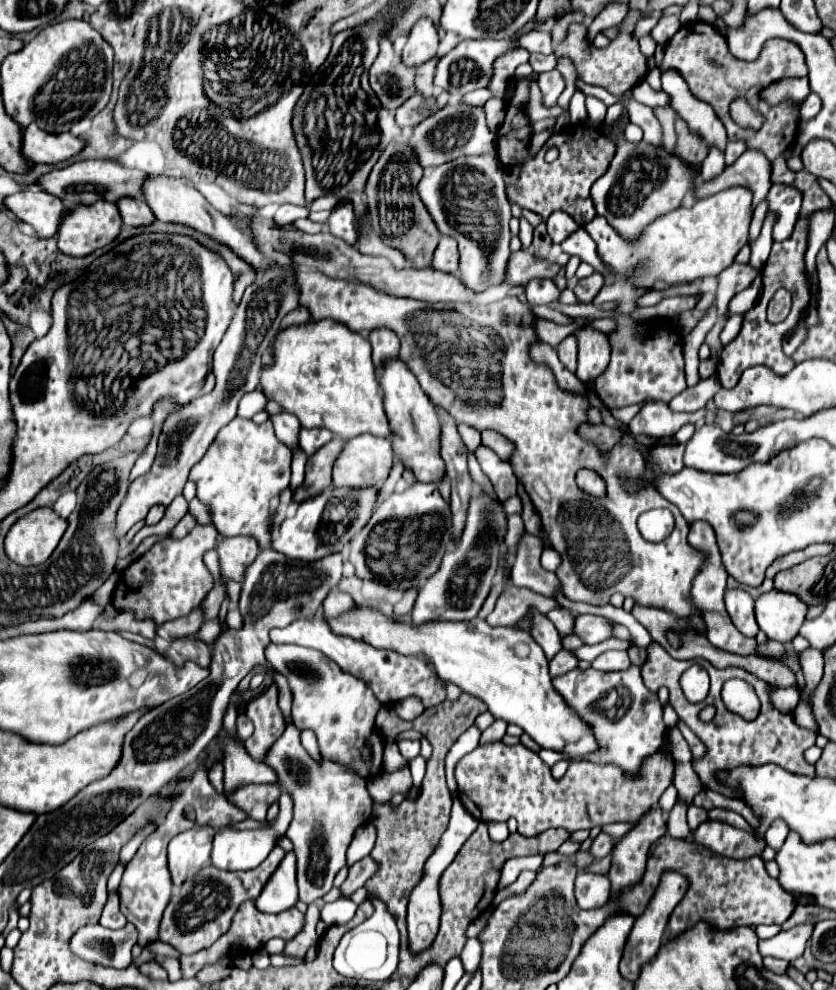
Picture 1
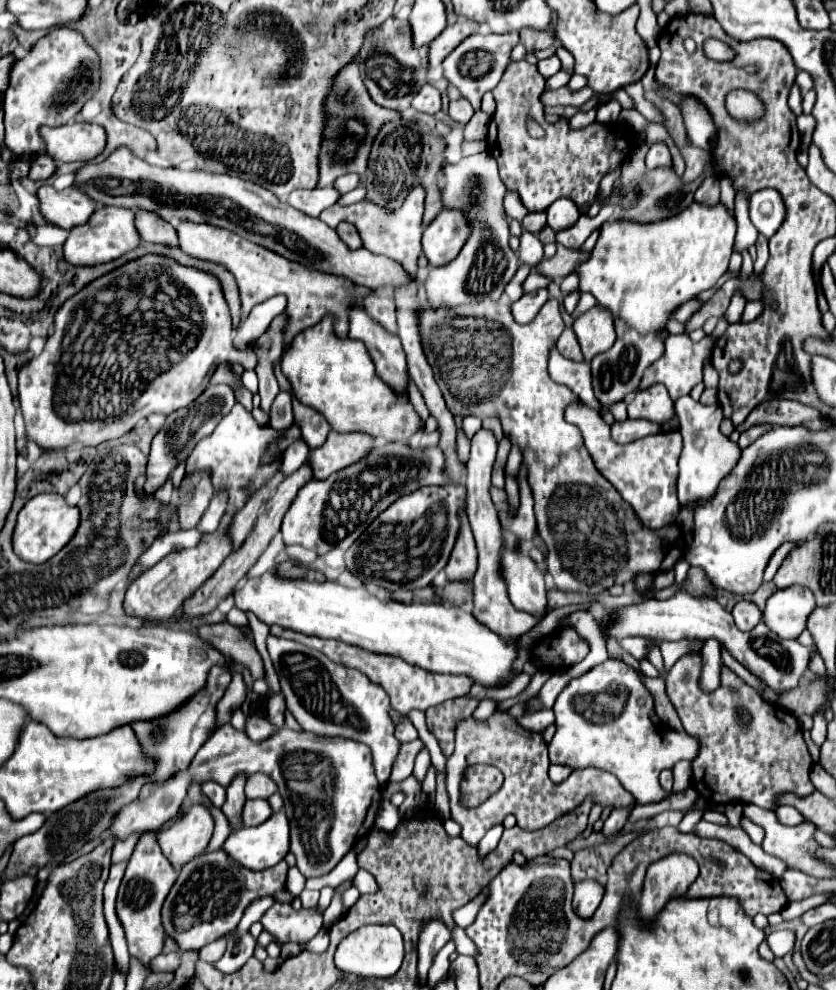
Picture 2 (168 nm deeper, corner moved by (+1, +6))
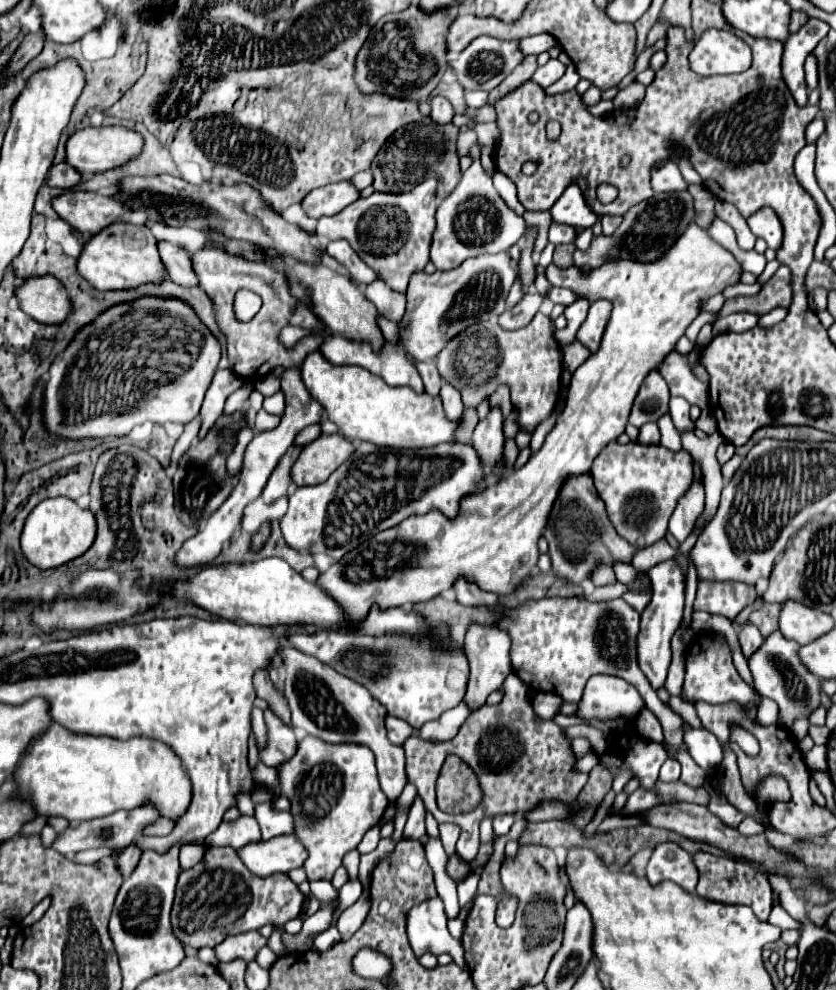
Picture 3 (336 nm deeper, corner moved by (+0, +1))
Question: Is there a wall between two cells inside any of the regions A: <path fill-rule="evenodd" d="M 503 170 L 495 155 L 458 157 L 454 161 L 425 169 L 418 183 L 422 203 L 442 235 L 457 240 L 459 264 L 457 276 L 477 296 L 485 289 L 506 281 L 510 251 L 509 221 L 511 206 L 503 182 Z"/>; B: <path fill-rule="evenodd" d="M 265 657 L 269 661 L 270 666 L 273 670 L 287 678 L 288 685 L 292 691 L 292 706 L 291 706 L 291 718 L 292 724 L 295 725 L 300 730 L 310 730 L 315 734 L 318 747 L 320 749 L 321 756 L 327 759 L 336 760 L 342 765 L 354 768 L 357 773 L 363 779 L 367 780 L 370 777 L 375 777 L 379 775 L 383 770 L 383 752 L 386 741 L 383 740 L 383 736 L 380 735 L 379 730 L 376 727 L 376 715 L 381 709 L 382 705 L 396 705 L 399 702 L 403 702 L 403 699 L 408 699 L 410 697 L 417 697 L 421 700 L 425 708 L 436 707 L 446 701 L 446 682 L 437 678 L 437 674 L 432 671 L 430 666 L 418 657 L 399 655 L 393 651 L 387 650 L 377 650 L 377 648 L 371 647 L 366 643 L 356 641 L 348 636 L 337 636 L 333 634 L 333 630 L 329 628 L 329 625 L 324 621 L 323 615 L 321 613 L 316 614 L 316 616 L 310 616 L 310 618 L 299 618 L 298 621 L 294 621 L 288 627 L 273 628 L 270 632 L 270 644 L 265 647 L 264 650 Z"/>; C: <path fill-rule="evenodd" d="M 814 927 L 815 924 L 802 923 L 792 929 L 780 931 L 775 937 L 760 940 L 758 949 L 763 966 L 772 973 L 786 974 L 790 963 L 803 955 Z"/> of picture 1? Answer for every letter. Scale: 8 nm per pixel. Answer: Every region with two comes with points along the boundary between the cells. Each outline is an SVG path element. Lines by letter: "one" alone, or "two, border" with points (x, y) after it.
A: one
B: two, border (270, 642), (293, 643), (320, 650), (343, 670), (359, 678), (382, 704)
C: two, border (762, 958), (773, 957), (790, 962)

